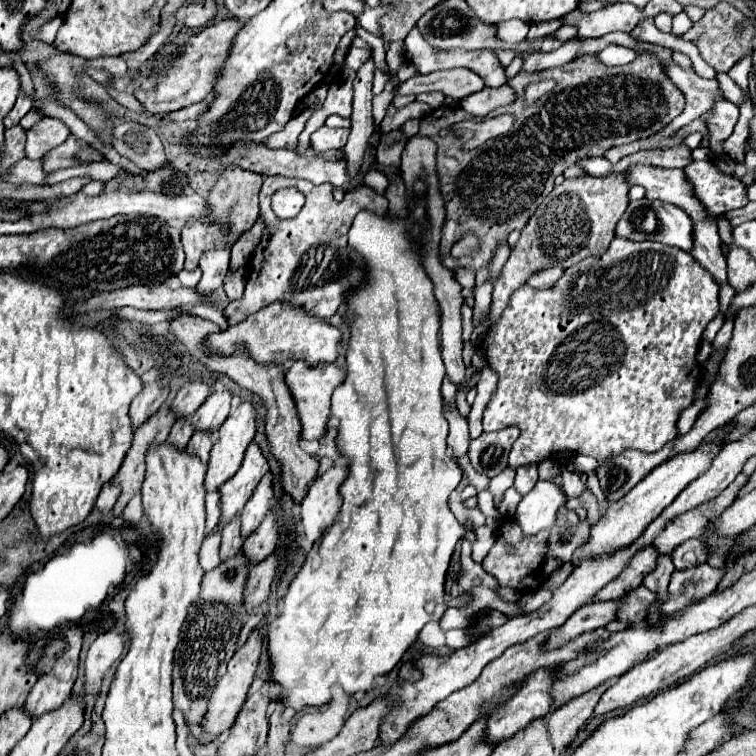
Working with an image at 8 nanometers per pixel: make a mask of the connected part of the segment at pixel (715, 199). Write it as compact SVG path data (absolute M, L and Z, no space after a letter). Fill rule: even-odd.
M705 161L705 166L687 166L683 172L692 183L695 198L709 214L725 214L725 210L741 208L749 202L745 184L723 174L712 161Z

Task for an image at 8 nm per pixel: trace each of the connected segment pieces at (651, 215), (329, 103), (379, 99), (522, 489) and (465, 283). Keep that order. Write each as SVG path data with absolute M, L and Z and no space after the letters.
M645 198L631 202L629 208L625 210L625 214L621 216L621 220L617 222L615 232L621 234L623 238L629 238L629 240L639 240L639 242L641 240L655 240L661 244L677 246L687 252L693 248L693 220L691 220L691 216L669 202L649 202Z
M347 66L341 68L341 74L337 76L337 80L329 86L329 94L325 104L307 120L305 130L299 136L299 146L295 148L299 154L303 154L309 148L309 136L325 124L327 116L331 114L339 114L343 118L351 116L351 102L353 102L353 80L355 80L355 72L349 70Z
M389 82L389 86L385 86L385 92L381 96L375 96L373 98L373 118L375 122L381 122L385 118L385 112L387 112L387 106L391 104L391 98L393 98L393 82Z
M521 466L515 474L515 490L525 496L537 484L537 466Z
M457 270L455 278L457 278L457 282L459 282L463 288L467 288L467 290L471 290L471 288L475 286L475 274L473 274L471 270Z

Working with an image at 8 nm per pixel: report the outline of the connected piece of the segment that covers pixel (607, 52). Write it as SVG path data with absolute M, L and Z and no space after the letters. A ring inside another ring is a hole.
M609 44L601 52L597 52L597 58L607 66L621 66L621 64L629 64L633 60L633 52L629 48Z

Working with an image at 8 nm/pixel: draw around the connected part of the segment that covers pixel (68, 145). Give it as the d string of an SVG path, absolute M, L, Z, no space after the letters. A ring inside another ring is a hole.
M69 134L69 138L63 144L55 146L53 150L49 150L43 156L43 170L45 172L55 172L55 170L61 170L61 168L69 168L69 166L81 164L77 160L77 154L81 150L95 150L95 152L99 152L93 144L77 138L75 134Z

